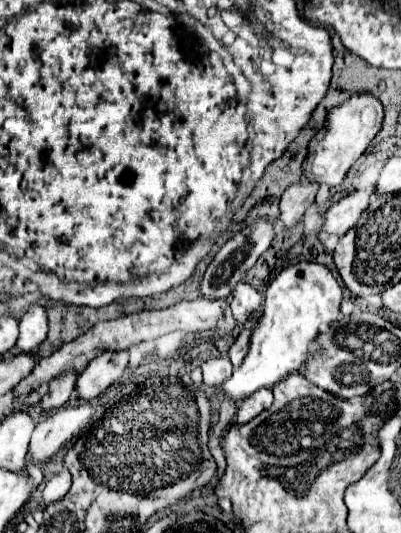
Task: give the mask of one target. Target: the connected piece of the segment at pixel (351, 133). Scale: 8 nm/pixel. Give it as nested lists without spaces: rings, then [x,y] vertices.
[[[354,94],[346,98],[340,106],[332,108],[326,116],[322,130],[310,140],[308,156],[302,164],[304,176],[312,182],[326,182],[330,186],[340,186],[350,166],[364,154],[370,140],[378,134],[384,120],[384,106],[372,94]]]

